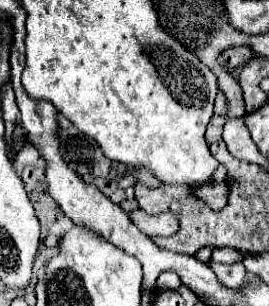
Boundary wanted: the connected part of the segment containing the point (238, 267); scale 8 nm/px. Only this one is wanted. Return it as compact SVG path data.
M237 262L237 264L211 264L211 268L215 270L217 278L229 288L241 288L245 284L247 270L241 262Z

